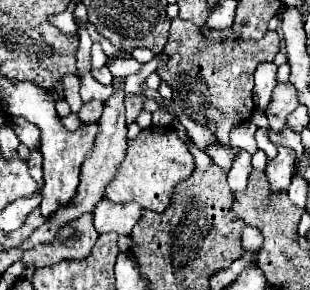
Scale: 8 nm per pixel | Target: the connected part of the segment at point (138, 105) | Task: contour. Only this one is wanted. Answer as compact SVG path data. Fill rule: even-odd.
M130 96L130 98L126 98L126 124L136 122L138 114L142 112L142 102L144 102L142 96Z

